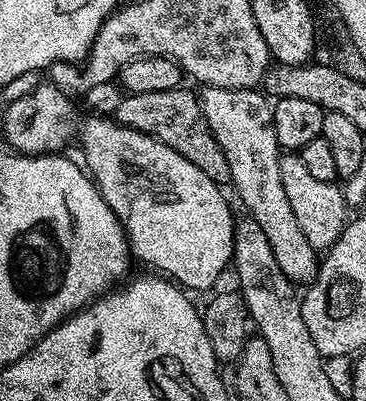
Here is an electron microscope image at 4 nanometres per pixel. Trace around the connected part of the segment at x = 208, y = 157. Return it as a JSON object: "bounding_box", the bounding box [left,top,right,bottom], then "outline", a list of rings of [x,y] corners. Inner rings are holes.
{"bounding_box":[115,86,231,185],"outline":[[[182,86],[171,90],[155,90],[147,94],[131,92],[122,95],[115,119],[122,128],[134,128],[143,134],[164,140],[176,152],[183,154],[187,162],[195,162],[195,166],[199,166],[199,170],[203,170],[207,178],[211,178],[216,184],[228,185],[231,169],[227,158],[224,157],[219,142],[213,140],[213,135],[209,132],[198,93],[188,92],[187,88]]]}

